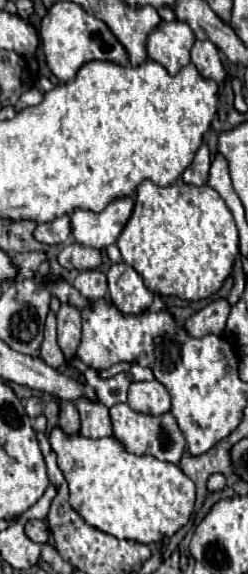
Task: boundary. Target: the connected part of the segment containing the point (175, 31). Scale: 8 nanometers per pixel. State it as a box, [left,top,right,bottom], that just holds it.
[147,22,195,74]

